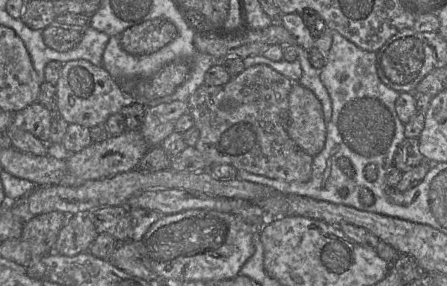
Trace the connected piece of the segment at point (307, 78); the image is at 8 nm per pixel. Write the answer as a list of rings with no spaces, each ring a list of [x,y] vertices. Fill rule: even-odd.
[[[300,45],[293,46],[298,54],[300,61],[302,76],[299,84],[309,90],[318,98],[322,105],[325,124],[332,117],[332,102],[330,96],[319,78],[319,70],[315,69],[309,61],[309,51],[302,48]]]

